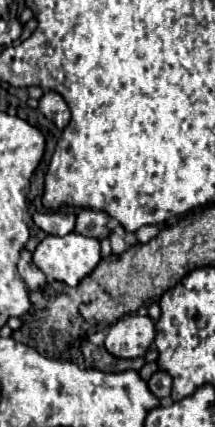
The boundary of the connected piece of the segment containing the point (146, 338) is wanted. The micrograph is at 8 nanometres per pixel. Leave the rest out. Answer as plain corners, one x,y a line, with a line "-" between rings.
126,316
106,332
106,350
116,358
144,356
154,342
156,330
148,316

